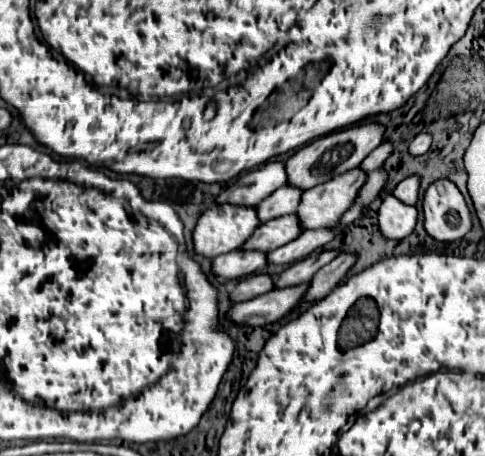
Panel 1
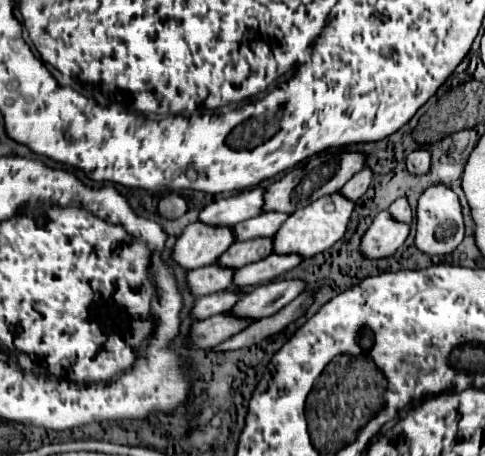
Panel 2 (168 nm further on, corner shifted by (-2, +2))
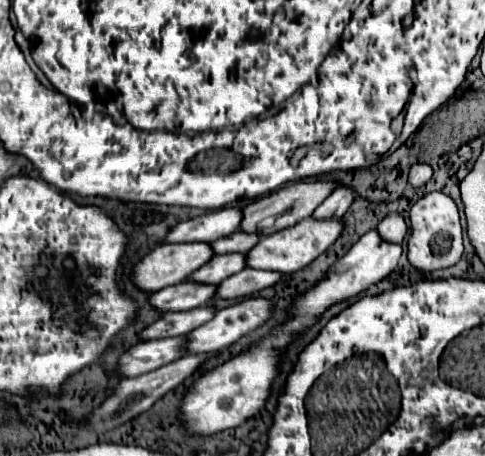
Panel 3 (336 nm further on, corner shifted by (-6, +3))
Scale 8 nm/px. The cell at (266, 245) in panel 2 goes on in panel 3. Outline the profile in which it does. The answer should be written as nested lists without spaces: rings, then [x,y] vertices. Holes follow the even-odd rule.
[[[234,253],[234,255],[214,255],[208,263],[204,263],[200,269],[196,269],[188,281],[192,283],[208,283],[208,285],[218,285],[230,275],[236,275],[246,267],[244,255]]]

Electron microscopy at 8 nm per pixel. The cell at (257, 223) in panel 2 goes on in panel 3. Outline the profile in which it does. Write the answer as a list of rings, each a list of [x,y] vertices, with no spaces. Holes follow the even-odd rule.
[[[234,231],[228,237],[222,237],[214,243],[210,243],[214,255],[226,255],[226,253],[246,253],[250,247],[254,247],[258,243],[260,235],[238,235],[238,231]]]

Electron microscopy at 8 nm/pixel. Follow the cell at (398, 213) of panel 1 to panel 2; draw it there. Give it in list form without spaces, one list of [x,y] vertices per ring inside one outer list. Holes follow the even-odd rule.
[[[388,210],[378,212],[370,230],[362,238],[362,254],[368,258],[384,258],[396,252],[396,248],[408,238],[410,224],[398,222]]]

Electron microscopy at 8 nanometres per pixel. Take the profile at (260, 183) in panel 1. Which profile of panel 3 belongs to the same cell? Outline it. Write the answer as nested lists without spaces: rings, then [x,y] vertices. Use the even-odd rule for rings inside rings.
[[[224,207],[222,211],[210,211],[206,215],[178,223],[164,239],[164,243],[212,243],[238,231],[236,207]]]

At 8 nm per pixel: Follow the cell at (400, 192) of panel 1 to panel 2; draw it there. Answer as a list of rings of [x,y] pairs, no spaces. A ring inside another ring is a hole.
[[[406,198],[394,200],[388,210],[390,210],[390,214],[392,214],[396,220],[406,220],[406,222],[412,220],[412,210],[410,210],[410,204],[408,204]]]

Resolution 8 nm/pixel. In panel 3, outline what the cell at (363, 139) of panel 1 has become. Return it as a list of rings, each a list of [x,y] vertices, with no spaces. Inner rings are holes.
[[[304,179],[302,183],[290,183],[290,185],[282,187],[280,191],[270,193],[270,195],[266,195],[266,197],[262,197],[262,199],[258,199],[258,201],[246,205],[246,207],[242,209],[240,231],[244,231],[244,233],[256,233],[256,231],[258,231],[256,225],[258,225],[262,219],[266,219],[266,217],[274,217],[274,227],[272,227],[272,231],[268,231],[268,233],[276,233],[276,231],[282,231],[282,229],[286,229],[286,227],[292,227],[294,223],[298,223],[298,221],[310,217],[312,211],[326,199],[326,195],[328,195],[330,191],[334,191],[334,187],[336,187],[334,183],[326,183],[326,181],[318,181],[318,179]]]

